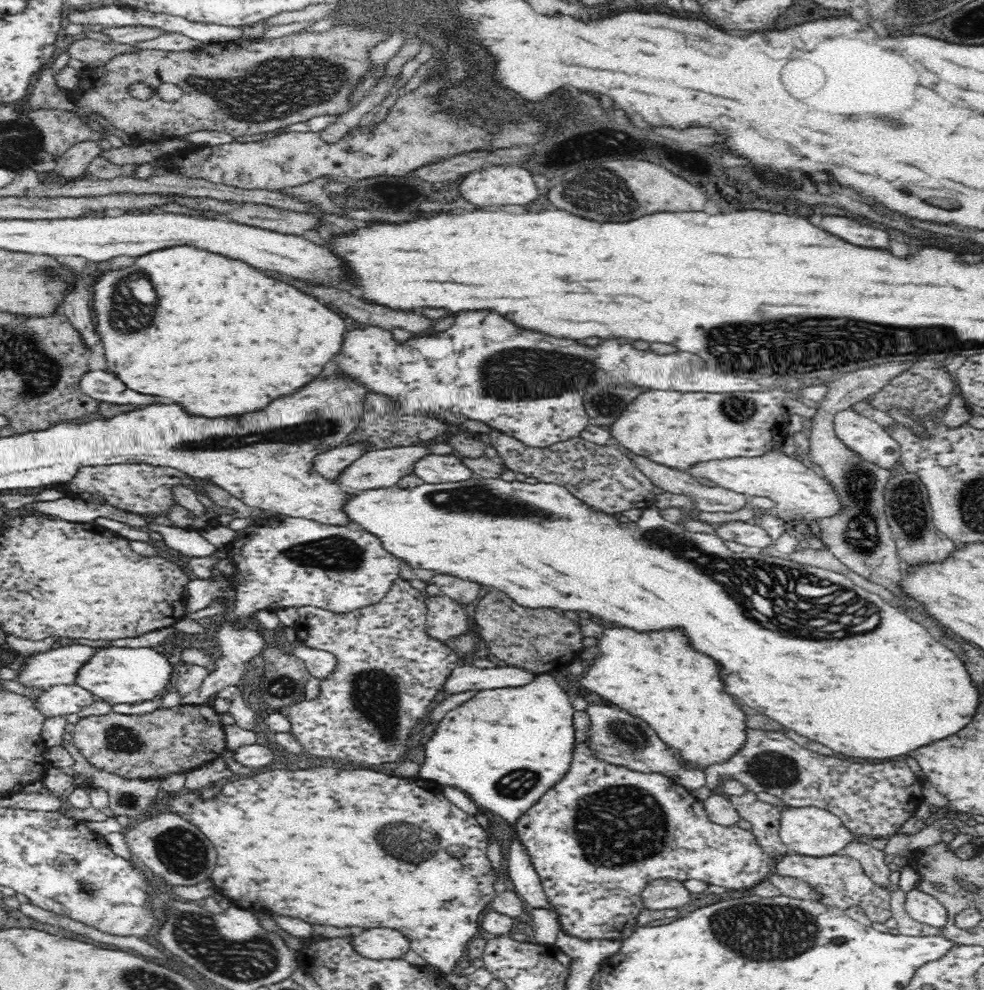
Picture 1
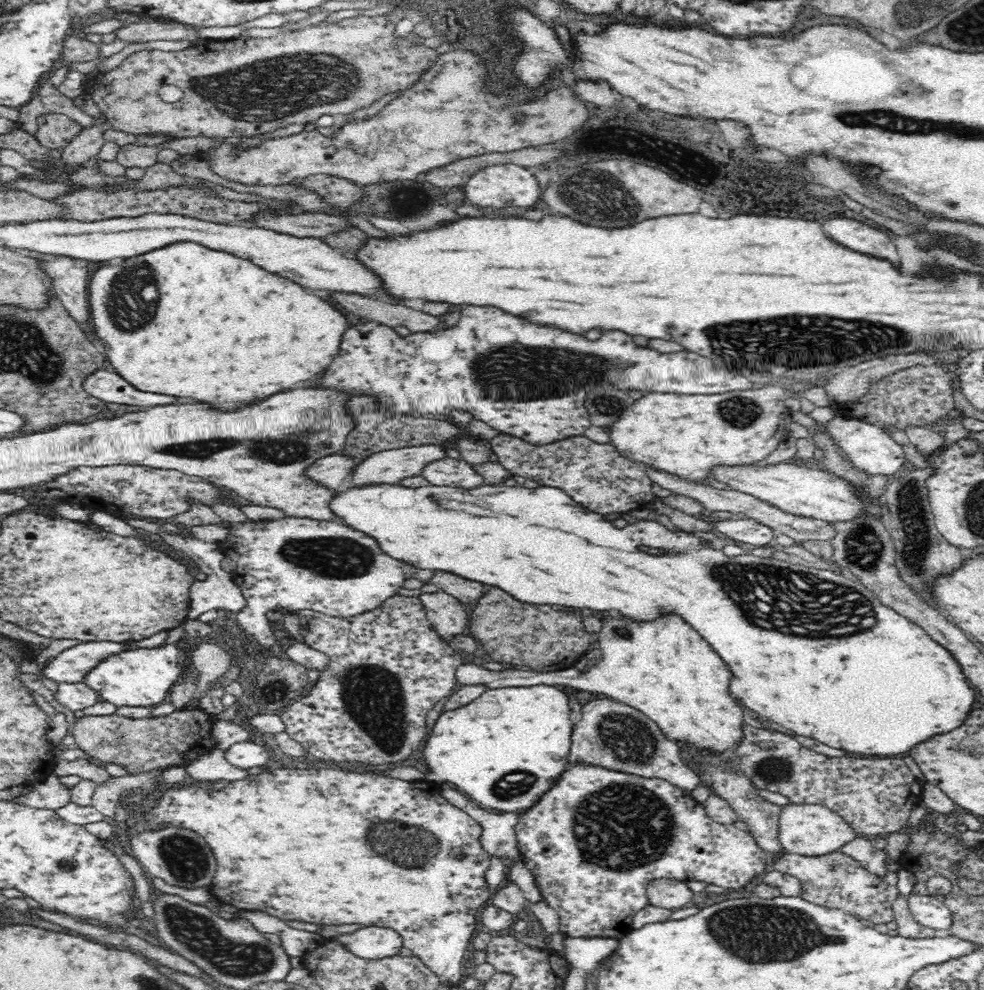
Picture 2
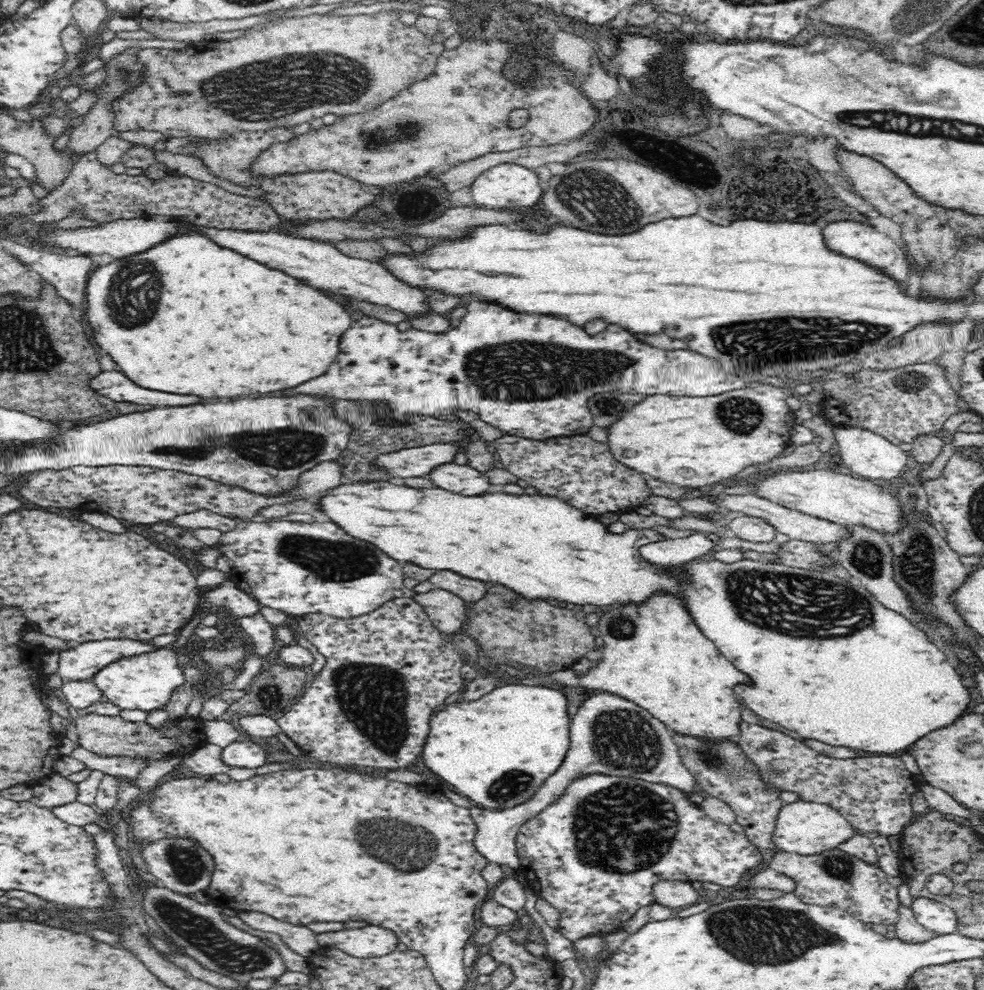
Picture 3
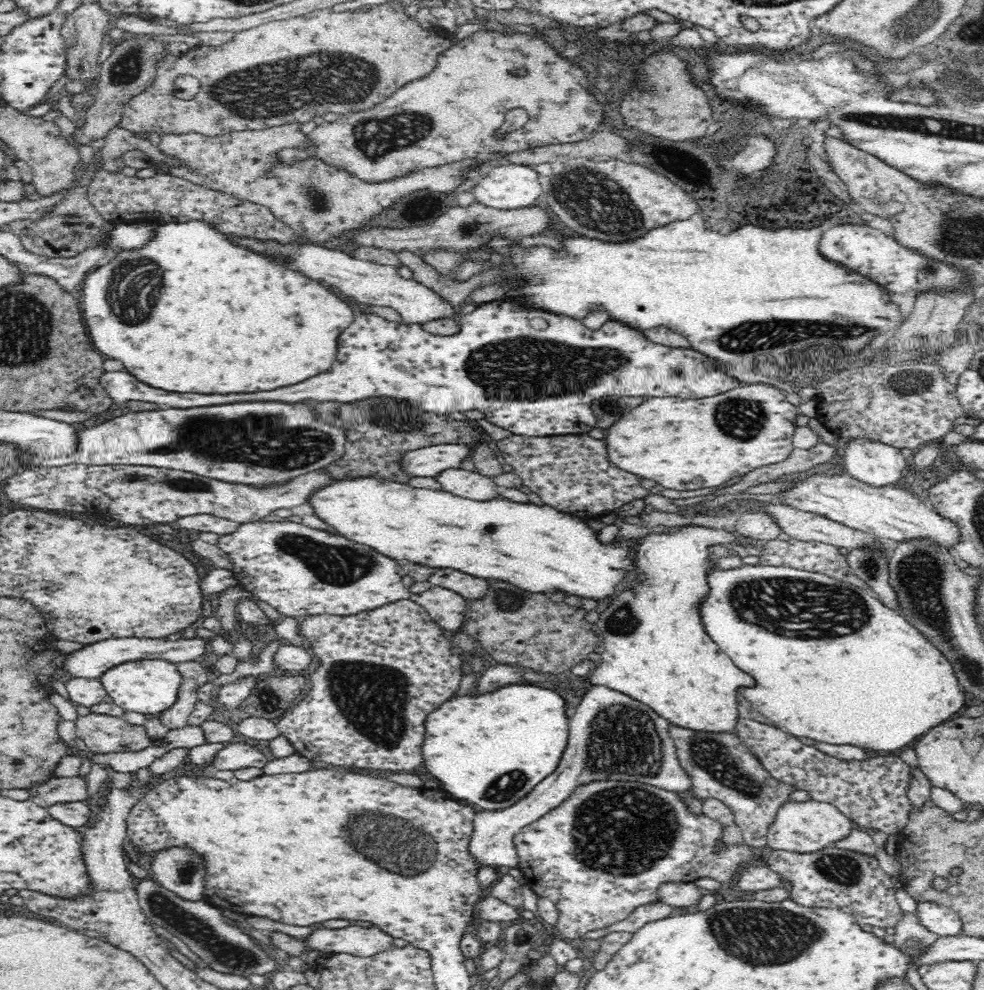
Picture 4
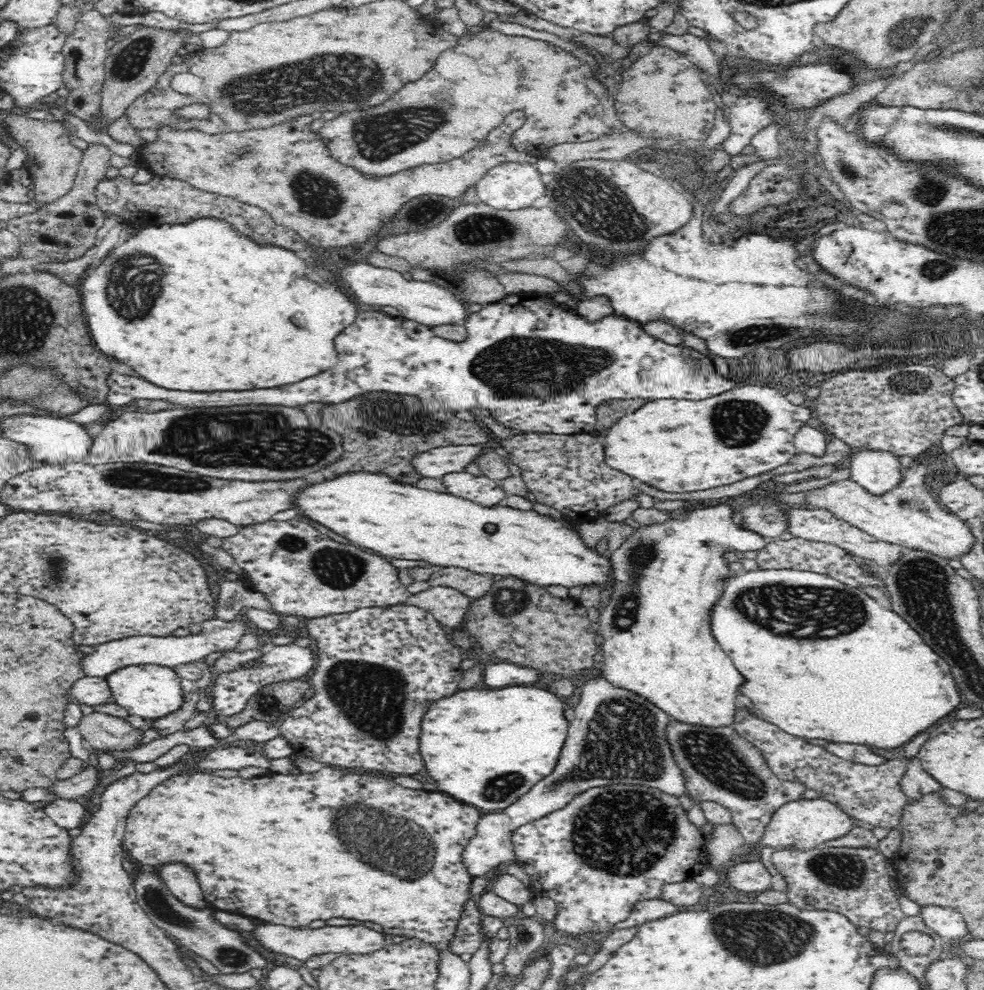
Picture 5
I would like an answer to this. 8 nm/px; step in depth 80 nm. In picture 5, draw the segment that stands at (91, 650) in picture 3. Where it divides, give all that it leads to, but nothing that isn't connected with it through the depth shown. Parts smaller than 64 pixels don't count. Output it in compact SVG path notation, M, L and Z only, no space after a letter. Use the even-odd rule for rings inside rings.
M220 617L210 618L201 623L202 630L199 634L190 633L188 636L135 636L122 640L101 644L91 654L85 654L82 667L85 668L88 677L108 677L115 672L122 671L122 668L152 664L174 668L187 662L205 661L206 656L216 652L230 652L236 650L240 638L246 634L246 624L242 620L234 619L226 622Z

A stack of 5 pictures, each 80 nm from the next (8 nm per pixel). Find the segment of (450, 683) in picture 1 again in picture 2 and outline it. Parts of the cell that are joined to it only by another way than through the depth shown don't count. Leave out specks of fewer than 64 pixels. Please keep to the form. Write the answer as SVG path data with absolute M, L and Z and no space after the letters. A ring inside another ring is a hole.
M664 610L648 622L624 614L610 616L604 618L598 636L601 662L578 676L570 676L570 668L560 672L488 672L474 663L466 663L458 668L456 677L461 686L478 682L488 682L490 688L564 684L586 692L600 692L634 704L634 708L662 724L670 736L678 741L688 741L699 750L727 752L736 748L743 735L743 720L742 708L730 694L734 674L720 654L682 615L678 615L678 611Z

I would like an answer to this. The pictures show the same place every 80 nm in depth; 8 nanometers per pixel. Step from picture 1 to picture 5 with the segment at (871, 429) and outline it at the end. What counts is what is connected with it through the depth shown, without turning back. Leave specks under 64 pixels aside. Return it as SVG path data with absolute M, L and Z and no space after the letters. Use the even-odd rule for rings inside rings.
M857 449L850 456L850 478L870 495L880 496L900 485L899 459L882 450Z

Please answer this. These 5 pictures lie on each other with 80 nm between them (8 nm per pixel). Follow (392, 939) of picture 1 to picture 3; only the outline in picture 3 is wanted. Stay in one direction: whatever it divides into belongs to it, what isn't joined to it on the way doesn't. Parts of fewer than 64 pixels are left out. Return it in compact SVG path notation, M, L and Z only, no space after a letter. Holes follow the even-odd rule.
M378 926L366 928L346 928L338 932L322 932L316 935L322 949L335 948L356 958L369 959L384 956L396 950L396 938L390 930Z

